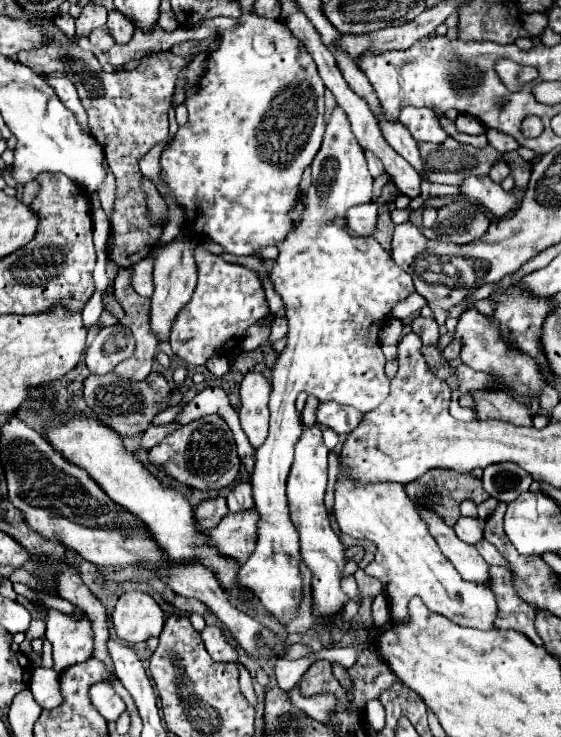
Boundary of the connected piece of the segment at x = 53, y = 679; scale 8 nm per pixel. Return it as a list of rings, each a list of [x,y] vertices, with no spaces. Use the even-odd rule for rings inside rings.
[[[36,667],[34,673],[32,673],[30,691],[34,693],[34,699],[36,699],[44,709],[54,709],[56,705],[62,703],[58,673],[56,673],[54,669]]]

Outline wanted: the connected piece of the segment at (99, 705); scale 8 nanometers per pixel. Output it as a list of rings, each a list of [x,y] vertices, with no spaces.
[[[98,681],[88,689],[92,705],[98,709],[100,715],[104,715],[106,721],[116,721],[120,713],[126,709],[124,701],[116,695],[112,685],[108,681]]]

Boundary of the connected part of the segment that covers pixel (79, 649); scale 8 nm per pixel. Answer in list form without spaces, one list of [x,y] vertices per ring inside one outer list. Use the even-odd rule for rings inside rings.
[[[48,609],[46,639],[54,647],[54,669],[64,671],[76,663],[90,659],[92,629],[88,619],[76,621],[56,609]]]

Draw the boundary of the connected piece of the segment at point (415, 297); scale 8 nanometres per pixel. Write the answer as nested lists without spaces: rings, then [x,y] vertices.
[[[412,293],[408,299],[400,301],[400,305],[396,305],[394,317],[406,319],[406,317],[410,317],[410,315],[416,315],[424,305],[428,305],[428,301],[424,301],[424,297],[420,297],[418,293]]]

